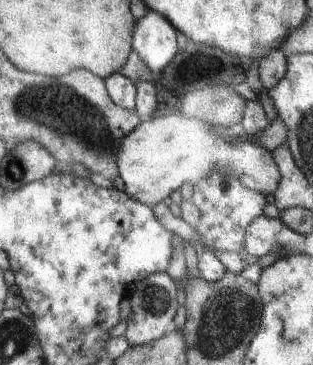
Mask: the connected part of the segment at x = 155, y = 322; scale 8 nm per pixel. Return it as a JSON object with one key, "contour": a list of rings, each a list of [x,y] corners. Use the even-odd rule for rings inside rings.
{"contour":[[[167,272],[150,274],[143,281],[138,282],[130,292],[130,316],[128,316],[126,329],[126,342],[129,346],[143,346],[154,341],[159,341],[166,335],[168,324],[172,322],[176,310],[178,310],[178,300],[176,300],[176,286],[174,280],[168,276]]]}

